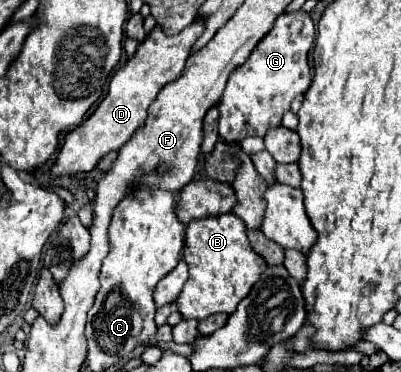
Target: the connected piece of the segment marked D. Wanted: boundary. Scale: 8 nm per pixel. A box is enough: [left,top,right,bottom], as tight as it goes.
[51,20,205,176]

